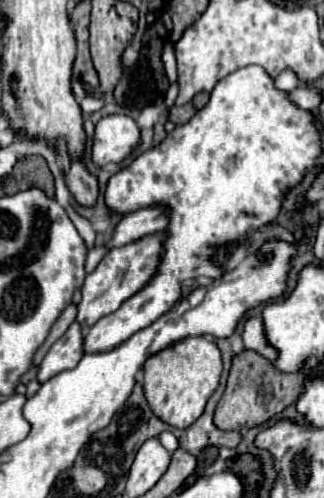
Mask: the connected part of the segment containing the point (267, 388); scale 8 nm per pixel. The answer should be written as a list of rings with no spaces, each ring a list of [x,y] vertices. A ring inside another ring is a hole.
[[[244,350],[232,358],[226,390],[214,412],[214,424],[220,430],[240,430],[240,428],[254,428],[254,426],[266,424],[288,404],[294,404],[294,400],[300,394],[302,380],[304,378],[300,374],[290,376],[290,374],[276,372],[264,356],[260,356],[254,350]]]

